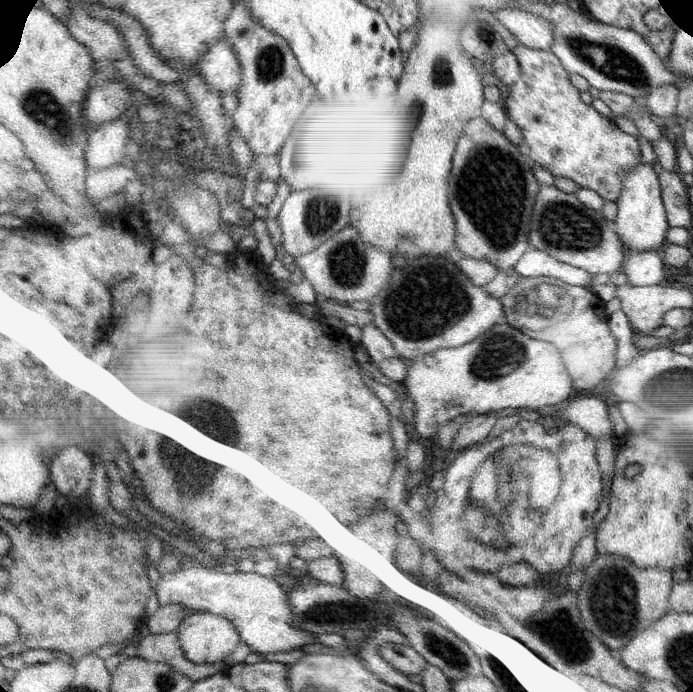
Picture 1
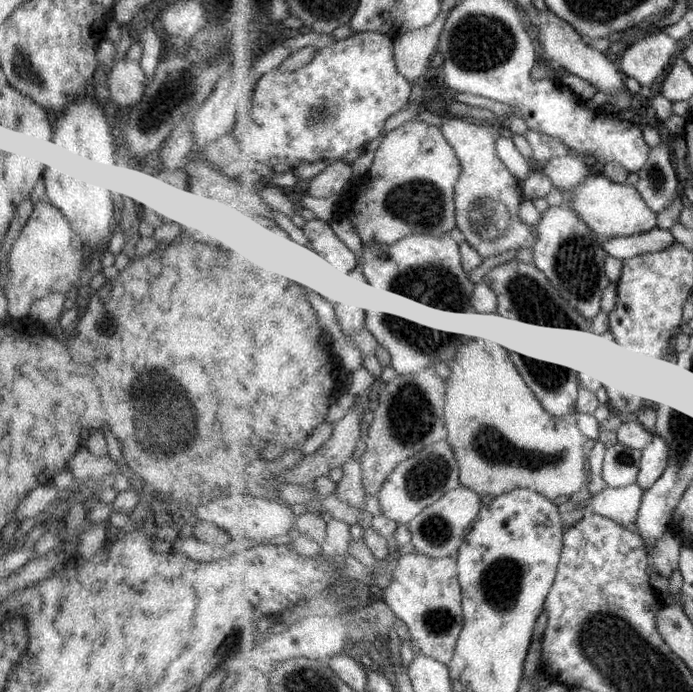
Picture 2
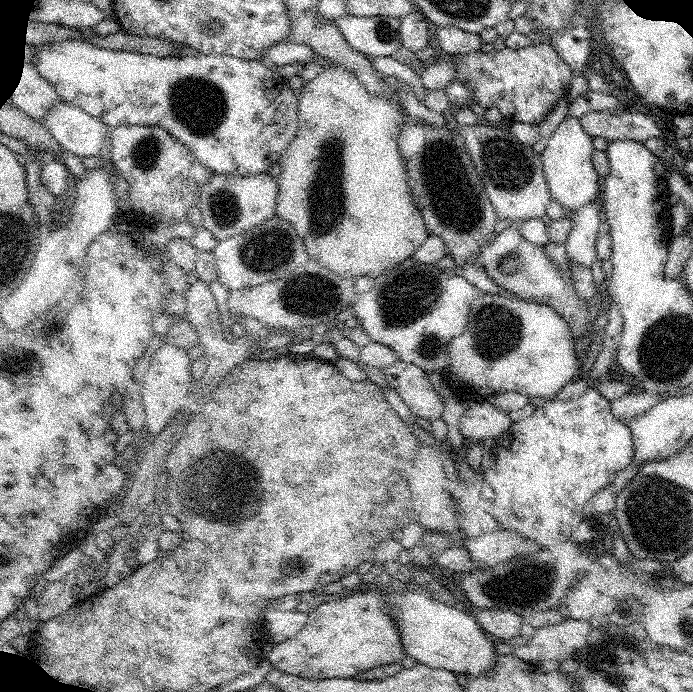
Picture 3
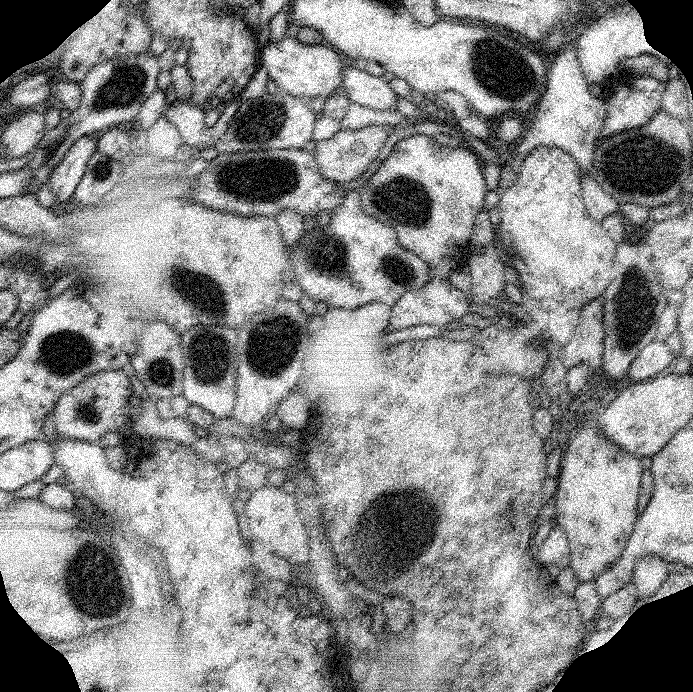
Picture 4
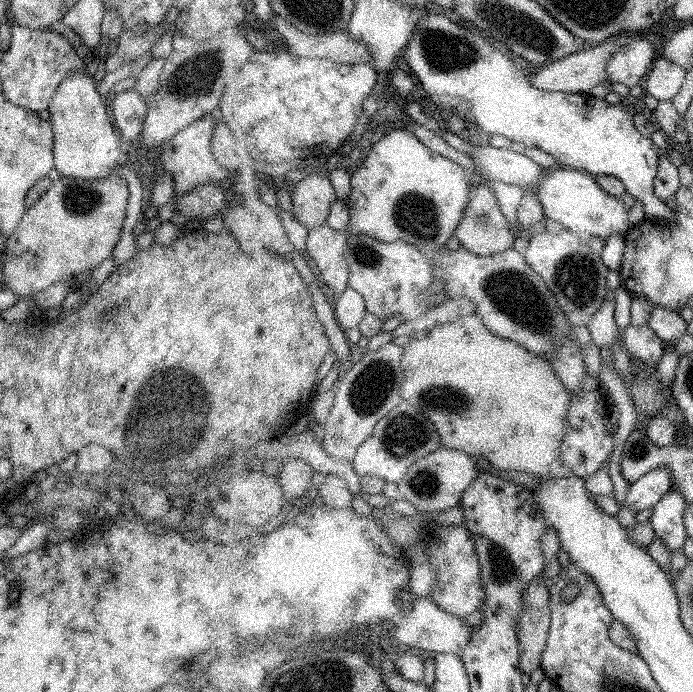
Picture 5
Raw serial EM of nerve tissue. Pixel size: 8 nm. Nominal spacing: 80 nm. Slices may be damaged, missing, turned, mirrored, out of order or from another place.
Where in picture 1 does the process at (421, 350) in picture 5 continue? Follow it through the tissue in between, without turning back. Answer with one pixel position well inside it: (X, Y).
(399, 180)

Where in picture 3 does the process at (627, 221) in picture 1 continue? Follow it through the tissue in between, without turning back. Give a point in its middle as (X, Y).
(566, 160)

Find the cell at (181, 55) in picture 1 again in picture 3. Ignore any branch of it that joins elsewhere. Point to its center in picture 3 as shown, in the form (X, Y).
(30, 93)

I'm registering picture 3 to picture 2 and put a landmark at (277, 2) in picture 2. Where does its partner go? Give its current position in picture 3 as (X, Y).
(631, 554)

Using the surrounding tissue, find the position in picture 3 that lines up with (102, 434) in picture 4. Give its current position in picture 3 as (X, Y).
(138, 180)

